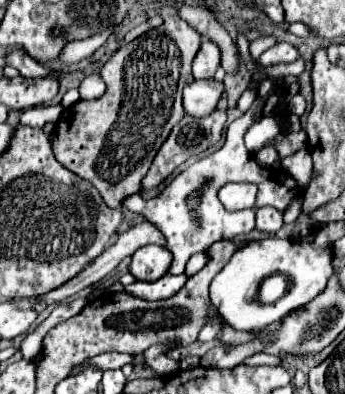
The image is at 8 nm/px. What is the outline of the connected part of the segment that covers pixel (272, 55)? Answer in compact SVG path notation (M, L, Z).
M275 43L271 49L263 51L257 59L259 65L275 65L275 63L289 63L299 57L299 51L289 43Z

